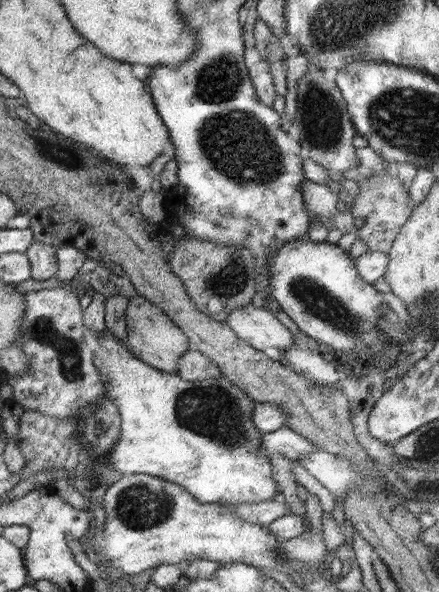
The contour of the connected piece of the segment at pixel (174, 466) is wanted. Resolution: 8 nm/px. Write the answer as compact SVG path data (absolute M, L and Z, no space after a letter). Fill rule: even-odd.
M106 331L105 335L97 337L99 346L93 352L93 363L99 371L101 382L105 384L105 395L117 405L119 415L121 415L121 432L118 437L117 444L113 446L111 454L107 456L109 466L113 467L115 471L119 471L121 476L131 475L148 475L155 476L159 479L174 483L185 488L190 492L195 499L201 503L222 503L222 504L257 504L257 502L270 501L277 496L277 492L281 489L278 483L273 480L273 463L267 459L265 455L261 455L259 448L261 448L261 431L255 427L253 423L253 408L255 408L255 401L243 392L236 384L233 384L225 376L221 375L216 379L203 379L200 381L187 381L183 380L178 374L169 374L169 372L161 372L145 361L139 360L133 352L129 351L127 345L123 345L118 339L115 339L109 332Z

